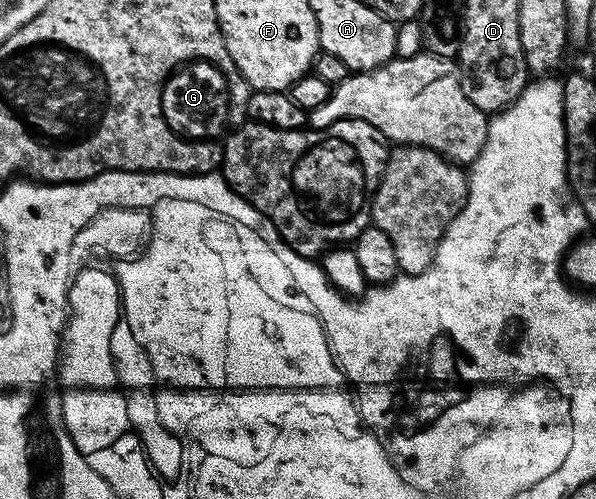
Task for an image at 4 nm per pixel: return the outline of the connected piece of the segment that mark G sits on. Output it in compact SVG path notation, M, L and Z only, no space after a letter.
M200 61L174 71L161 87L161 112L167 125L181 138L190 141L216 140L216 135L220 136L226 130L225 122L231 114L229 90L223 73L215 65Z

